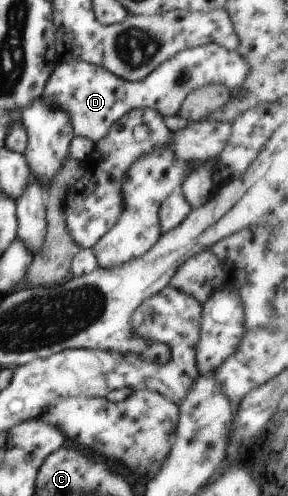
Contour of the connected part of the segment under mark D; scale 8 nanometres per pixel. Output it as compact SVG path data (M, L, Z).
M205 44L182 52L161 62L144 80L127 81L113 75L105 68L87 62L67 62L59 64L41 94L43 102L51 102L57 110L63 110L71 116L74 136L84 136L91 142L97 142L107 136L109 128L122 119L130 110L153 108L161 116L176 116L183 100L191 92L207 84L223 84L233 96L243 96L249 72L247 60L238 51L227 50L219 44Z

